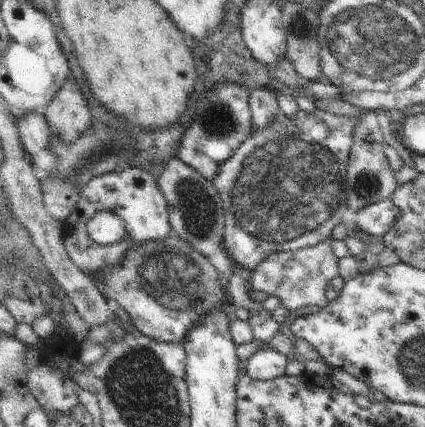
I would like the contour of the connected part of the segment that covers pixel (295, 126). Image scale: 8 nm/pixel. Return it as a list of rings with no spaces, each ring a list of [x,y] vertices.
[[[300,109],[296,115],[292,117],[279,115],[274,123],[270,124],[267,129],[257,129],[252,133],[247,142],[239,148],[238,152],[234,154],[221,168],[221,174],[216,178],[215,184],[221,191],[224,206],[226,208],[226,232],[225,240],[222,242],[223,252],[230,255],[237,264],[247,268],[253,272],[262,262],[265,262],[272,254],[279,251],[296,251],[307,247],[314,247],[322,242],[325,242],[333,230],[343,223],[345,214],[349,212],[349,187],[347,186],[347,169],[350,164],[350,150],[354,149],[354,134],[358,130],[358,126],[362,117],[347,115],[335,115],[327,110],[317,109],[314,113],[307,112]]]

